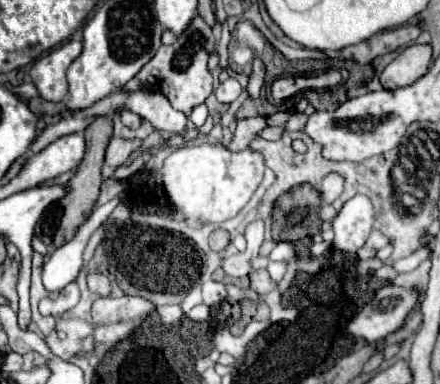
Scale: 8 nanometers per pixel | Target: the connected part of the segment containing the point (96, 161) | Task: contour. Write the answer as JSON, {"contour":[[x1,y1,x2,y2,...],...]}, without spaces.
{"contour":[[98,116,98,120,94,120,86,130,84,130,84,138,86,138,86,154,80,162,80,166,76,168,74,176,68,180,66,184,66,196,56,200,54,204,50,204,46,208,46,212,42,214,40,222,38,222,38,238,48,246,48,248,56,248,62,246,66,240,70,240,78,226,86,220,86,216,92,212,94,202,98,200,100,194,100,184,102,184,102,162,104,162,104,152,108,146,108,140,112,136,112,118,110,116]]}

